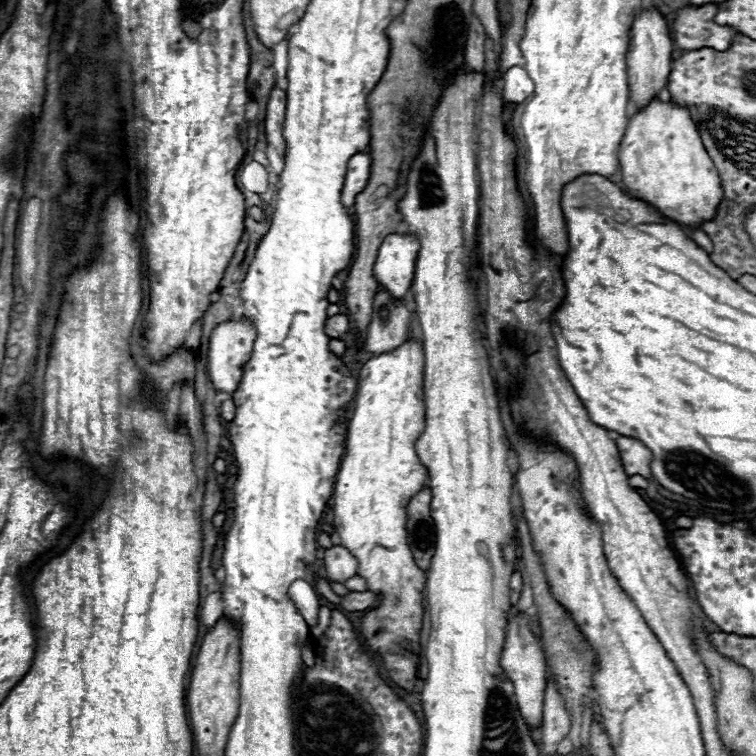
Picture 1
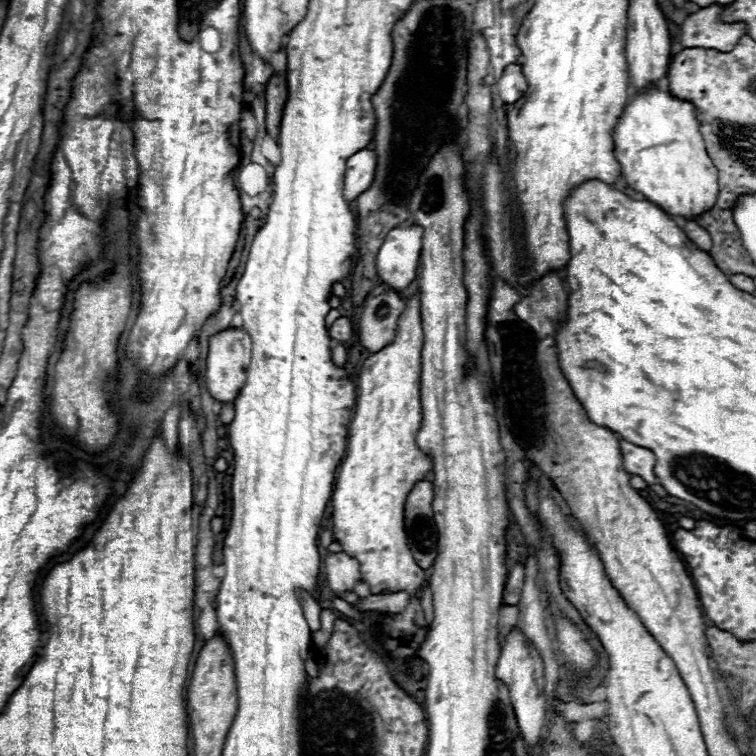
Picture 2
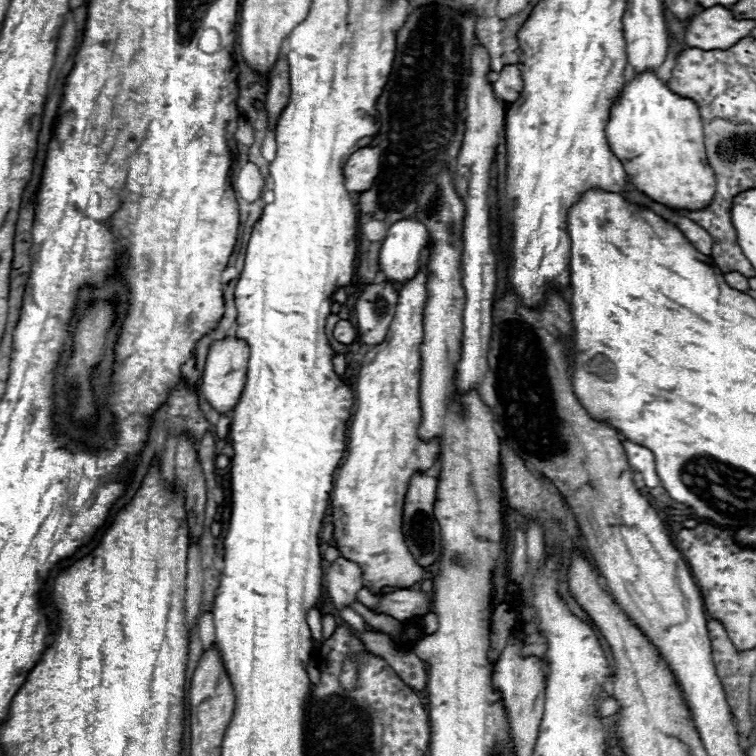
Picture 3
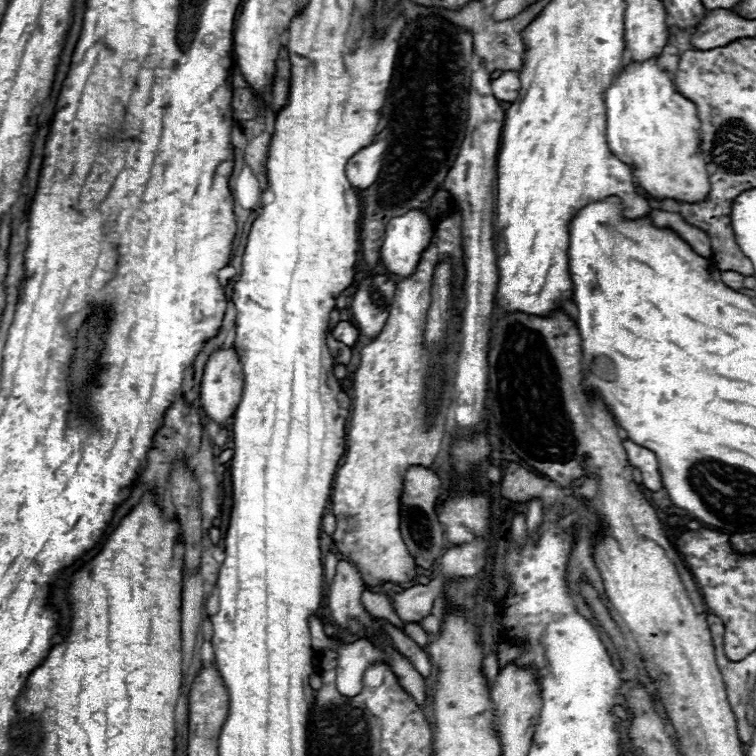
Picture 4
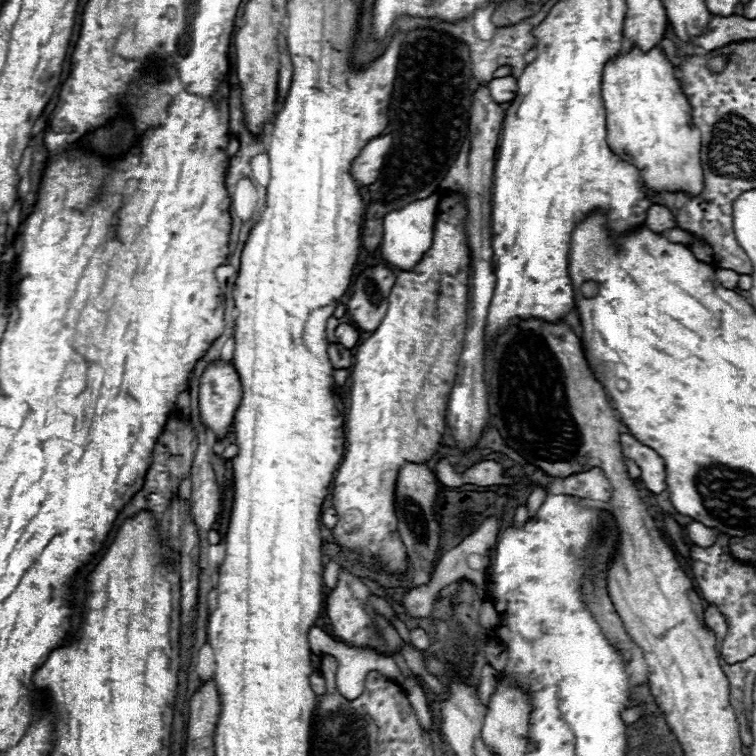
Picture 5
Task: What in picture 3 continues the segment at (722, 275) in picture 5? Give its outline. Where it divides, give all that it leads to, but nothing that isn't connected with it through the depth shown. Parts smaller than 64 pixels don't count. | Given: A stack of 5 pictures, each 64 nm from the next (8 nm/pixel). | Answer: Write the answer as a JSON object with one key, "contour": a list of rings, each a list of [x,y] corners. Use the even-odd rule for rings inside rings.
{"contour":[[[728,272],[728,274],[724,274],[724,280],[728,282],[728,286],[732,286],[732,288],[736,288],[736,290],[740,290],[740,292],[748,290],[748,278],[742,276],[742,274],[738,274],[738,272]]]}

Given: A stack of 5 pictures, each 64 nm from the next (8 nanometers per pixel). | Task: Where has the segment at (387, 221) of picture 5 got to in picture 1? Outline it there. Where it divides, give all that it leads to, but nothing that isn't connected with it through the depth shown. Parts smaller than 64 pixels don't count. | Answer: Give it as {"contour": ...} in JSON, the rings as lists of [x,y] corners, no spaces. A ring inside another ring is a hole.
{"contour":[[[394,232],[384,238],[374,264],[374,276],[394,298],[402,298],[412,284],[418,250],[416,234]]]}

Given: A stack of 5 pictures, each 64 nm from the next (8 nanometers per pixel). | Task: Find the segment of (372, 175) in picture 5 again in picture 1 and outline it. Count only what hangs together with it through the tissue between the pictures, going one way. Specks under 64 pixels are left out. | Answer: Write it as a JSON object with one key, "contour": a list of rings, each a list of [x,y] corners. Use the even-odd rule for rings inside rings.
{"contour":[[[358,152],[348,160],[348,170],[342,188],[342,204],[346,208],[352,206],[356,194],[362,192],[362,188],[366,188],[370,178],[370,166],[372,166],[372,158],[366,152]]]}

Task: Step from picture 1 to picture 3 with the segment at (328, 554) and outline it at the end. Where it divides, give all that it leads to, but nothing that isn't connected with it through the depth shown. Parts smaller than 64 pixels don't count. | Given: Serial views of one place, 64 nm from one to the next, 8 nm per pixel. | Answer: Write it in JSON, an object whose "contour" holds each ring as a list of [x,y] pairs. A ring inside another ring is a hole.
{"contour":[[[340,556],[328,568],[326,584],[328,584],[328,596],[332,598],[334,608],[340,612],[342,608],[352,606],[356,602],[356,594],[362,588],[362,572],[358,564]]]}

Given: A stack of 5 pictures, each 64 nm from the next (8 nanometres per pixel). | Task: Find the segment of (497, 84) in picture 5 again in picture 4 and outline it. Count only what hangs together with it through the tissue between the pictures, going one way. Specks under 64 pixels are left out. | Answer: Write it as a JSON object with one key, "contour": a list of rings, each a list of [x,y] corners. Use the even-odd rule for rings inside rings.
{"contour":[[[504,72],[500,78],[492,80],[492,92],[498,100],[504,102],[514,102],[518,98],[518,90],[520,90],[520,78],[518,72]]]}

